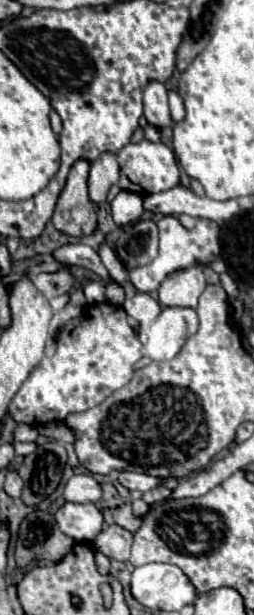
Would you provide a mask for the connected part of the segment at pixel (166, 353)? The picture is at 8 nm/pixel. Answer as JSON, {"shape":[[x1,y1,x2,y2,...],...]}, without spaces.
{"shape":[[166,306,146,328,146,356,152,360,170,360,184,346,186,338,198,330,194,308]]}

